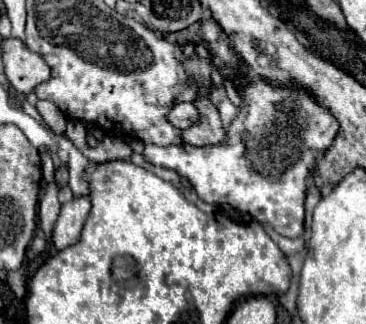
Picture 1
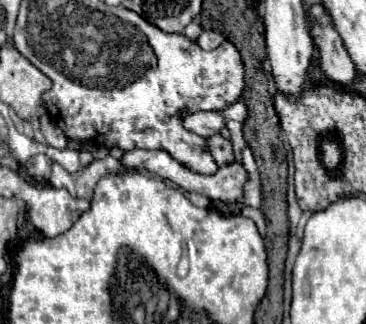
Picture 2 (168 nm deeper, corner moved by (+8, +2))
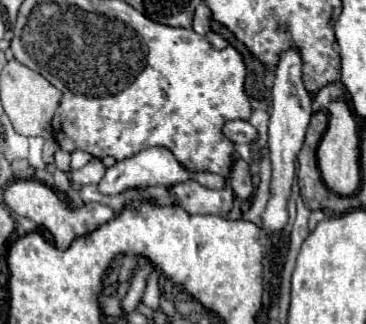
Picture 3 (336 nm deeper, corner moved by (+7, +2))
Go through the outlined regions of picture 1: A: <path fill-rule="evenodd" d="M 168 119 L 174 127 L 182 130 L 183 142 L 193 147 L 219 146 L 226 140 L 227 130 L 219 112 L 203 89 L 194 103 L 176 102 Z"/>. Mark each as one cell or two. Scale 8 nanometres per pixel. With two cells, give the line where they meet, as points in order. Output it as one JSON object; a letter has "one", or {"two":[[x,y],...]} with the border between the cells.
{"A":{"two":[[193,104],[198,108],[200,118],[182,130]]}}

